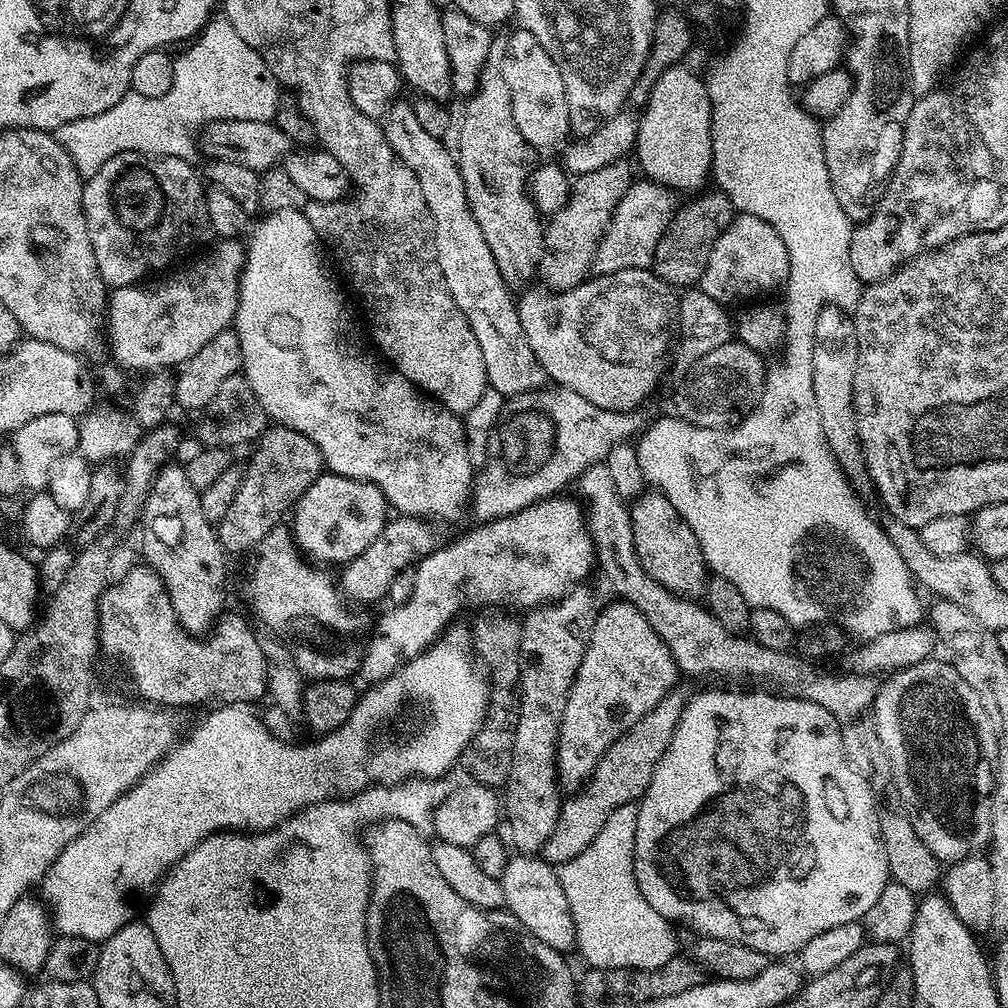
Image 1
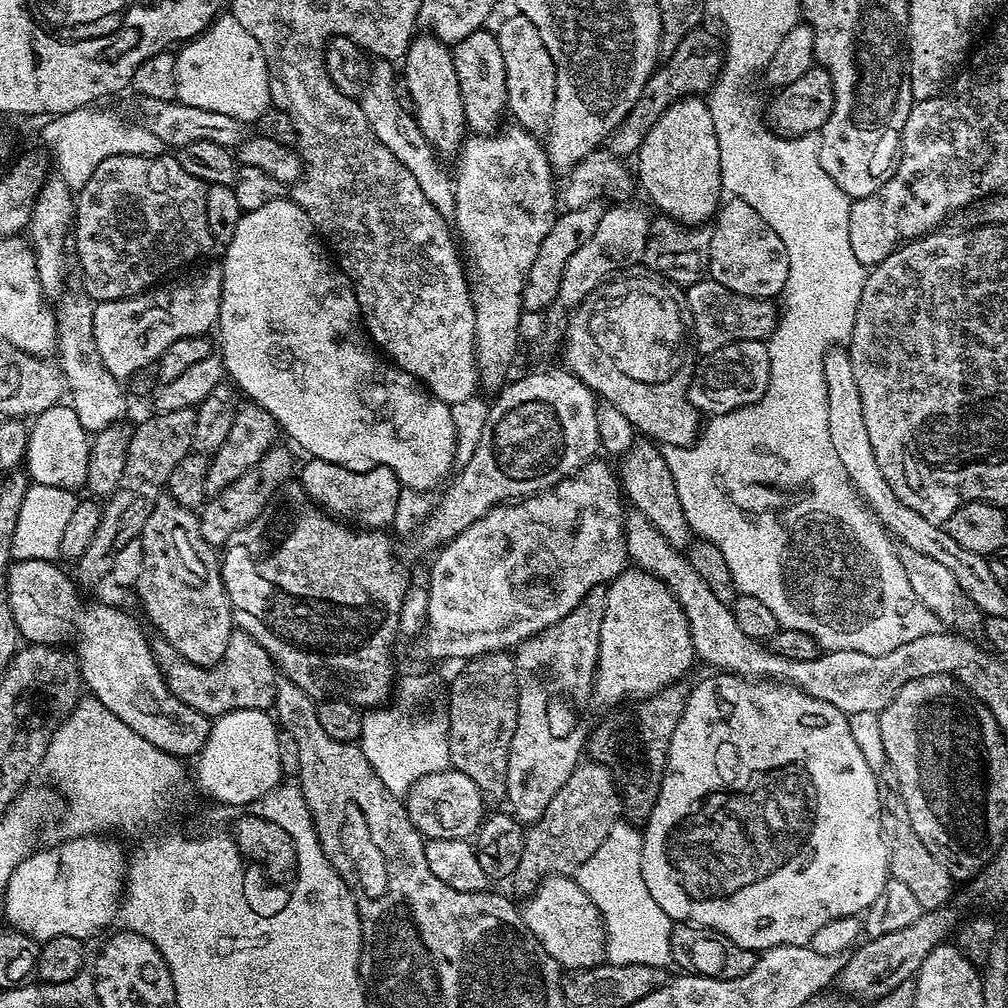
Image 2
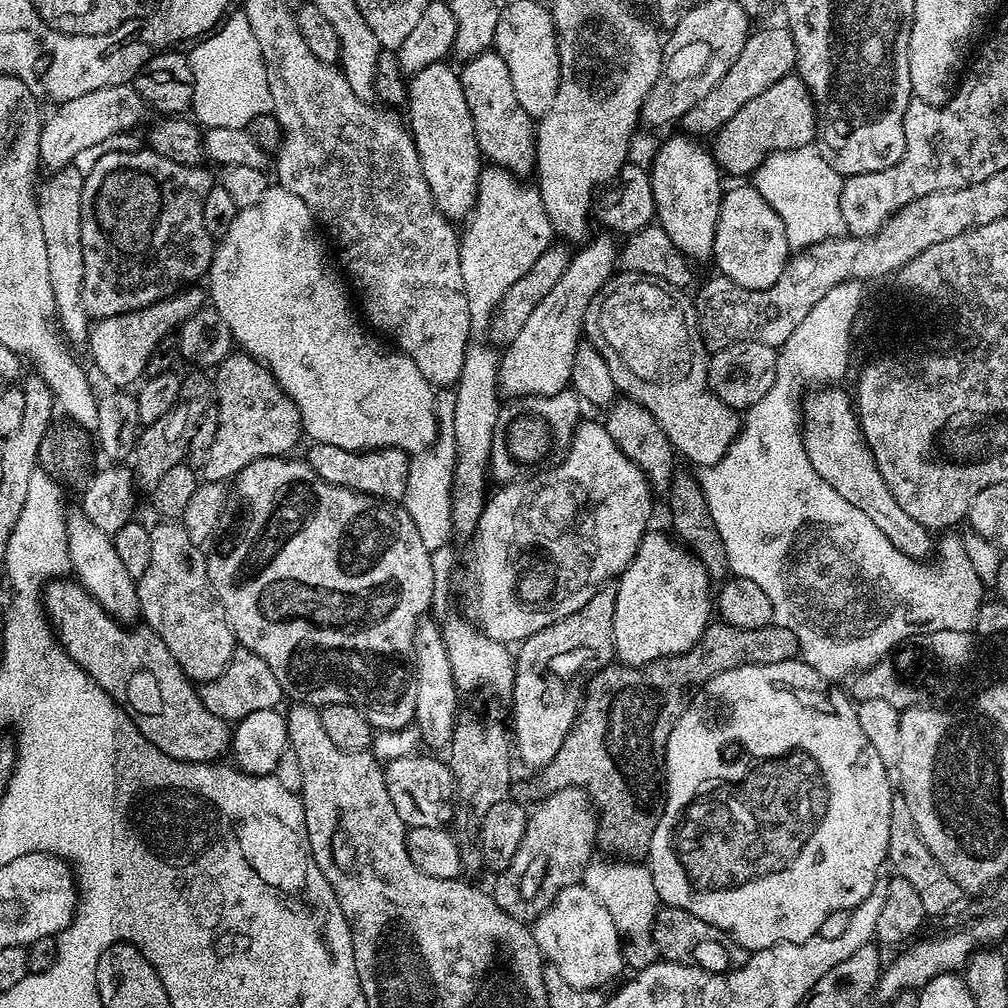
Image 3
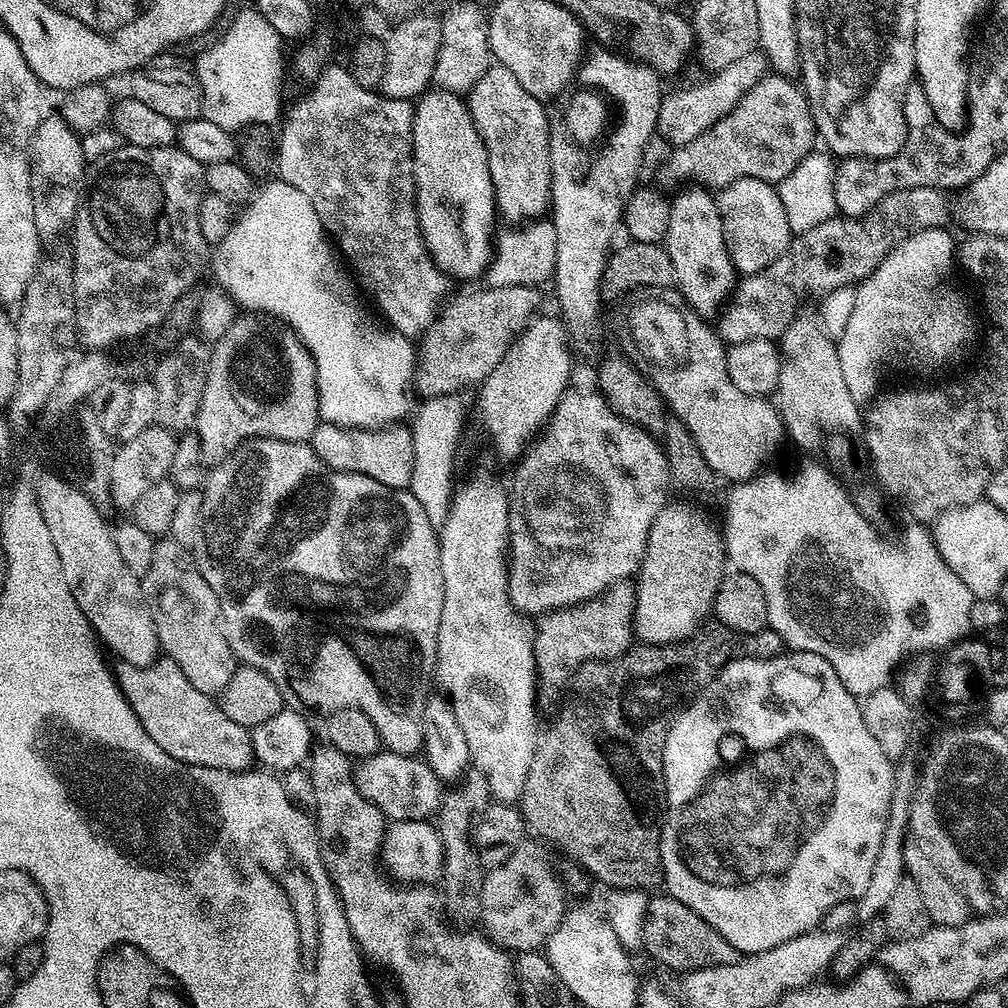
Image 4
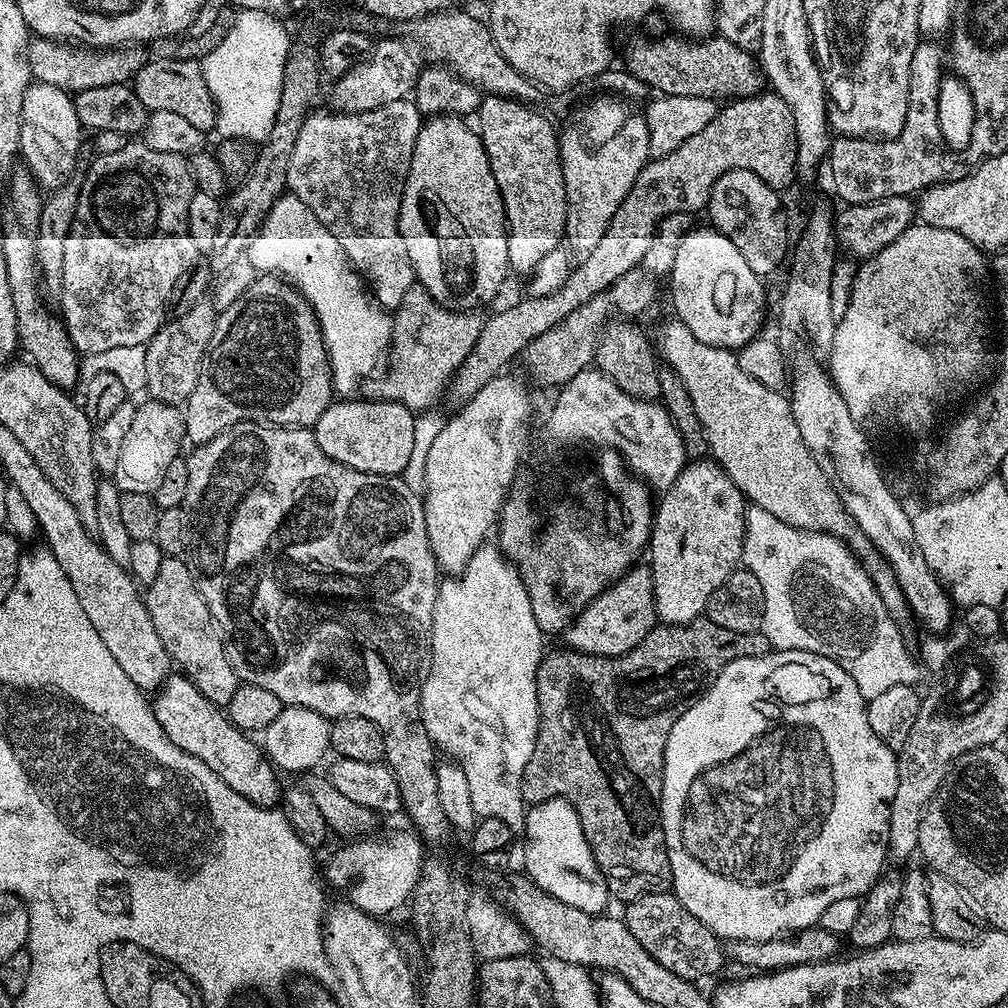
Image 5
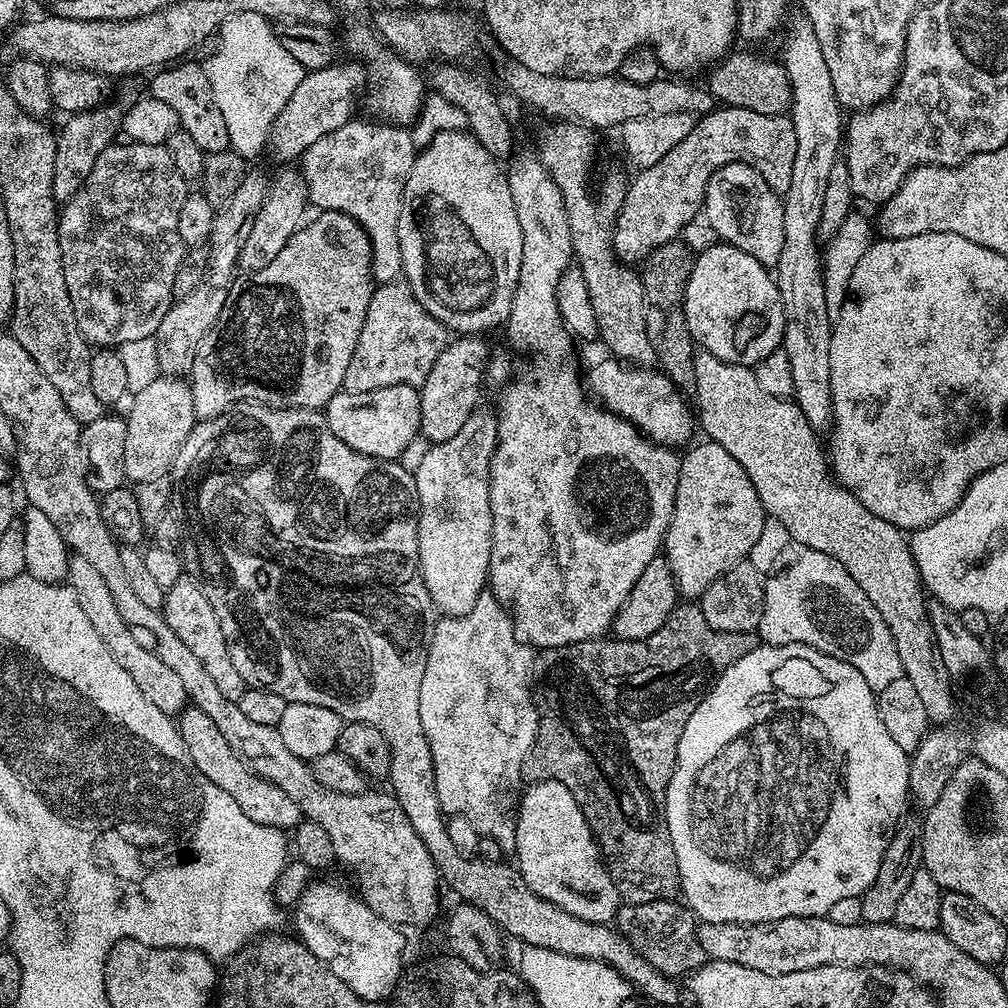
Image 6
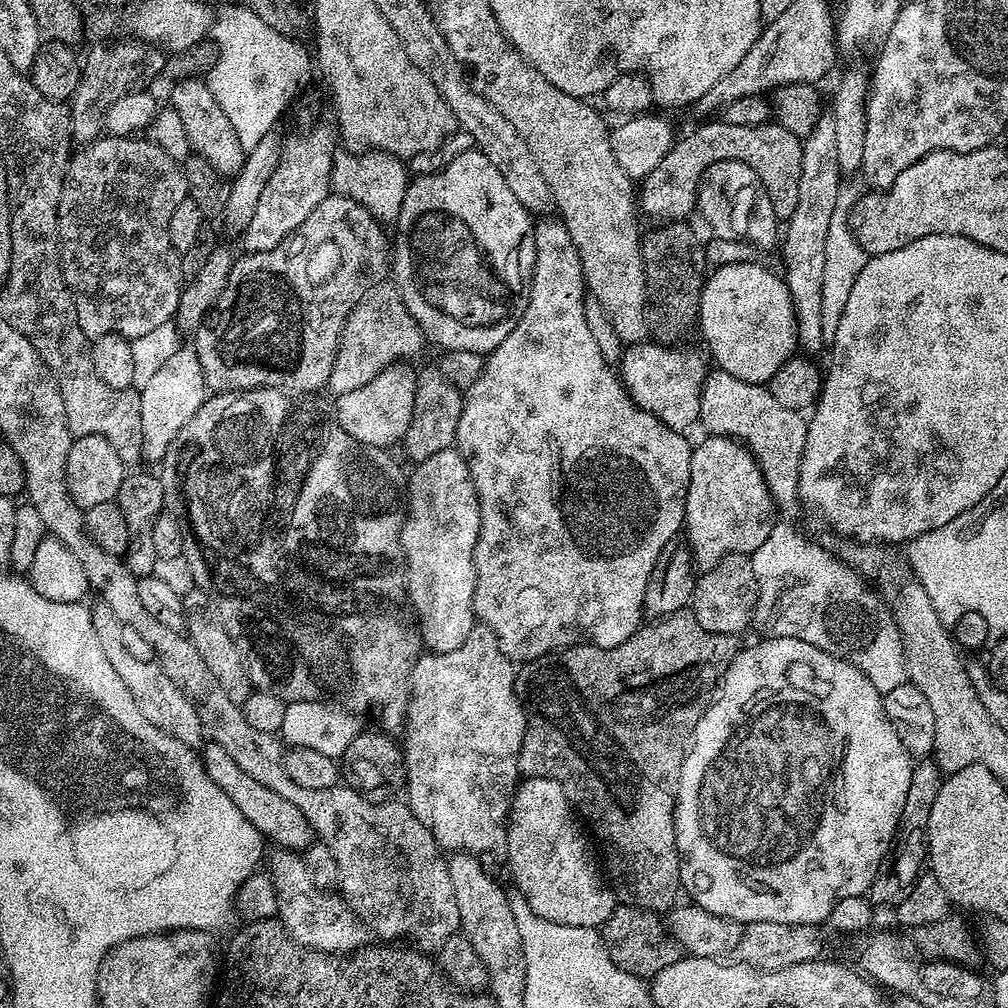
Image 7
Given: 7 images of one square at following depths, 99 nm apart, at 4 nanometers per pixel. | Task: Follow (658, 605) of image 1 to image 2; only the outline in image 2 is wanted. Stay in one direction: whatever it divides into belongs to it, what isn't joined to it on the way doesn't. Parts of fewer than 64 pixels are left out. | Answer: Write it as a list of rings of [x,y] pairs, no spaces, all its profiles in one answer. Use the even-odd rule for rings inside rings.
[[[632,510],[627,513],[624,547],[639,567],[664,581],[676,595],[676,601],[682,606],[688,619],[697,657],[701,661],[704,659],[712,667],[709,669],[730,672],[734,676],[793,684],[822,702],[830,702],[830,706],[838,706],[838,710],[847,712],[849,716],[859,714],[862,710],[879,714],[892,701],[894,694],[898,694],[898,690],[906,686],[906,682],[931,676],[954,679],[963,684],[986,707],[992,704],[992,664],[996,664],[1000,656],[983,647],[980,649],[975,644],[975,639],[951,630],[941,630],[913,638],[905,645],[877,656],[854,650],[838,650],[825,651],[813,660],[782,658],[782,654],[774,654],[761,641],[742,634],[738,622],[734,622],[731,607],[718,602],[718,598],[710,594],[710,586],[706,586],[706,582],[698,578],[698,570],[688,564],[687,555],[668,544],[666,538],[662,538],[662,534],[654,530],[654,526],[641,512]]]

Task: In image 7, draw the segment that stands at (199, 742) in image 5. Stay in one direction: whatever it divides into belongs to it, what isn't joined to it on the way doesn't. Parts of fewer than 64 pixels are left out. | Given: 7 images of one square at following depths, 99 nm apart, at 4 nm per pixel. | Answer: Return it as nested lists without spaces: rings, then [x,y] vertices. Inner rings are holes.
[[[208,742],[203,745],[203,748],[202,763],[206,774],[210,774],[214,786],[218,786],[218,790],[222,790],[226,798],[230,798],[230,802],[238,806],[238,810],[242,810],[242,818],[246,818],[246,822],[254,825],[260,831],[261,836],[271,843],[273,840],[277,844],[275,846],[277,849],[297,854],[303,853],[304,849],[314,843],[314,833],[310,822],[306,822],[306,814],[302,814],[302,810],[298,810],[294,802],[282,798],[282,794],[274,794],[274,790],[266,790],[262,782],[254,782],[254,778],[250,778],[250,774],[240,769],[234,763],[234,758],[226,754],[225,747]]]

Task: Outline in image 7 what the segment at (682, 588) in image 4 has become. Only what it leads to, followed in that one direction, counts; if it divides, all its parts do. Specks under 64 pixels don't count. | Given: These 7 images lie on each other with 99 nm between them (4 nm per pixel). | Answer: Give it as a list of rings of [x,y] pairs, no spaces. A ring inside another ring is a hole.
[[[728,436],[703,437],[705,440],[692,449],[690,458],[690,486],[684,503],[684,527],[686,543],[692,550],[692,558],[697,569],[712,568],[722,558],[730,554],[751,554],[770,538],[770,530],[778,522],[778,509],[770,490],[766,486],[766,478],[762,478],[762,470],[751,452],[738,440]]]

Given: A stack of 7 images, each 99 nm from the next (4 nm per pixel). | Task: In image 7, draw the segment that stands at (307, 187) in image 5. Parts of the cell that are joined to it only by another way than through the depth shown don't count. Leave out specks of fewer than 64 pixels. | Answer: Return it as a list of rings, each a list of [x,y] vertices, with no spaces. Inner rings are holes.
[[[337,151],[332,157],[331,191],[358,202],[374,219],[381,222],[394,222],[400,216],[404,195],[410,183],[410,173],[405,161],[388,152],[349,152]]]

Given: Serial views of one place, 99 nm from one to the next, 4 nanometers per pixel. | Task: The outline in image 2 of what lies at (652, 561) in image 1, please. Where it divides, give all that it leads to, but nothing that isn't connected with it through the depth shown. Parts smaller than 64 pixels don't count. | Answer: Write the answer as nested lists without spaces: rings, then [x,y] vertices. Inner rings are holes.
[[[640,438],[618,464],[618,475],[627,503],[635,511],[641,512],[646,519],[666,538],[666,542],[677,550],[687,549],[690,543],[690,529],[686,514],[682,514],[682,502],[678,502],[678,490],[674,486],[674,474],[666,466],[663,451],[651,439]]]

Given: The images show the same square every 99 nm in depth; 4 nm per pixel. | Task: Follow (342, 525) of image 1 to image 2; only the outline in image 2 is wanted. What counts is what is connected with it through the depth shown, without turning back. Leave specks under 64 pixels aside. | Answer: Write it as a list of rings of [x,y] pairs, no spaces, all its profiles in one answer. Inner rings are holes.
[[[308,458],[305,461],[298,472],[299,483],[304,485],[308,497],[329,516],[335,516],[364,530],[384,530],[392,524],[402,491],[402,485],[394,470],[377,464],[365,467],[365,472],[356,472],[360,470],[325,460]]]

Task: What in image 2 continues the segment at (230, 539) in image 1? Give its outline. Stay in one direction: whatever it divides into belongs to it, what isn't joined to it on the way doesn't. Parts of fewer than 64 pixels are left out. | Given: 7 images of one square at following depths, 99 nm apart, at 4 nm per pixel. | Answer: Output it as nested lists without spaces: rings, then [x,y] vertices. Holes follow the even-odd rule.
[[[283,446],[271,448],[260,459],[260,463],[251,472],[245,474],[243,480],[235,480],[233,484],[226,486],[226,490],[211,497],[199,509],[200,529],[205,542],[217,550],[223,549],[238,530],[242,530],[247,524],[254,522],[254,518],[258,518],[258,514],[262,514],[264,507],[272,503],[277,493],[293,479],[298,468],[298,460],[296,464],[295,458],[292,457],[293,449],[288,448],[283,448]]]

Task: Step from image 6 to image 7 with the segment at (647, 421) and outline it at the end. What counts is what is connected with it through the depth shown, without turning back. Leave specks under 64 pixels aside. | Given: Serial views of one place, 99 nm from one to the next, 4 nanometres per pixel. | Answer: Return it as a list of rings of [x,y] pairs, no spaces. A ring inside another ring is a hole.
[[[655,342],[633,344],[621,356],[618,365],[618,375],[632,401],[674,432],[684,432],[699,421],[704,379],[710,371],[709,365],[704,365],[703,355],[700,357],[684,347]]]

